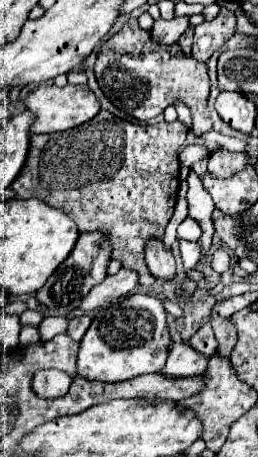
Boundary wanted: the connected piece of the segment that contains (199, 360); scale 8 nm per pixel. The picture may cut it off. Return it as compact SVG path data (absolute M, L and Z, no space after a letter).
M174 343L160 373L166 377L198 377L206 371L208 359L210 355L194 351L188 343Z

